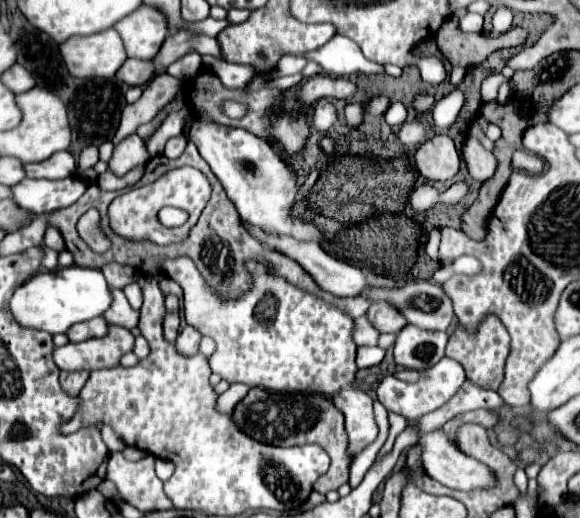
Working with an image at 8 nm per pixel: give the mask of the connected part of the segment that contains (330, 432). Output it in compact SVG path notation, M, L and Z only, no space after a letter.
M251 388L249 394L235 406L233 418L251 438L273 446L295 446L295 444L319 444L329 452L331 466L325 476L315 482L319 494L327 494L333 488L343 486L349 480L349 440L343 426L341 410L323 394L313 392L267 392L263 388Z

